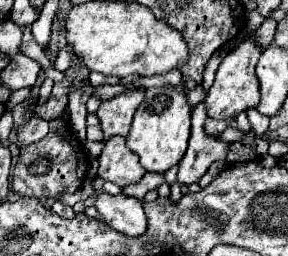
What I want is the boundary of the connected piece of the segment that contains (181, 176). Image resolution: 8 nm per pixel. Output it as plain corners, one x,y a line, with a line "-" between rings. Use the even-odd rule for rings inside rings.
199,103
193,109
193,117
191,117
193,123
191,123
191,137
189,137
187,153
179,163
179,173
177,173
179,185
197,183
213,161
221,161
227,157
229,143
221,143
215,137
205,137
203,133
205,119
207,119
205,107
203,103

